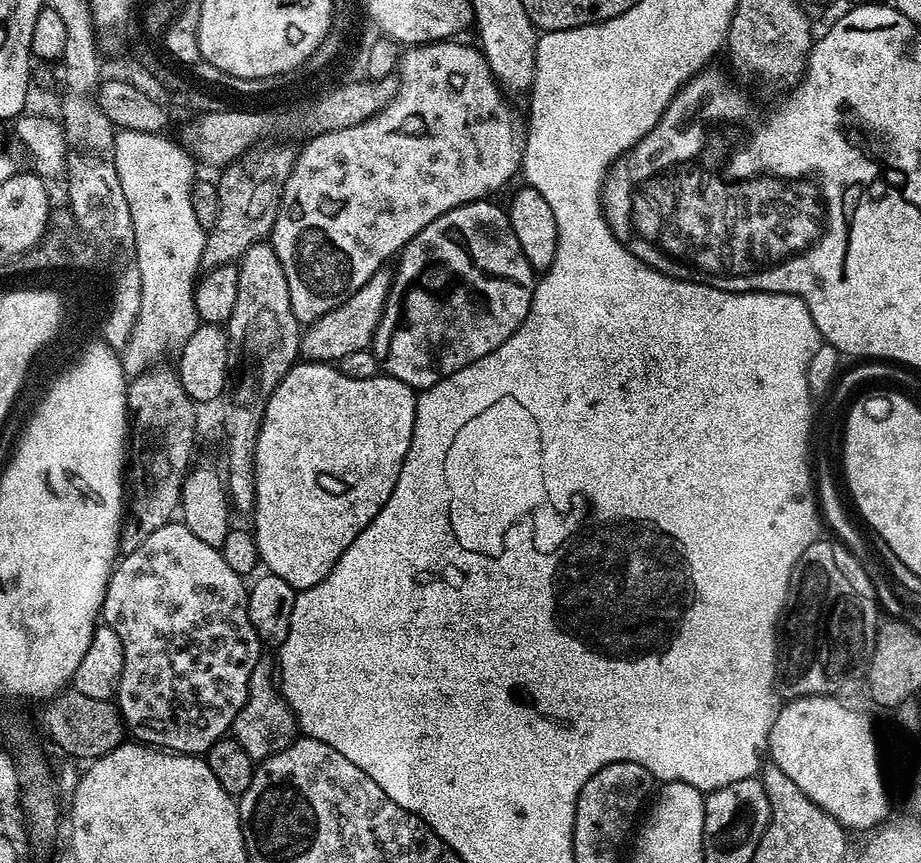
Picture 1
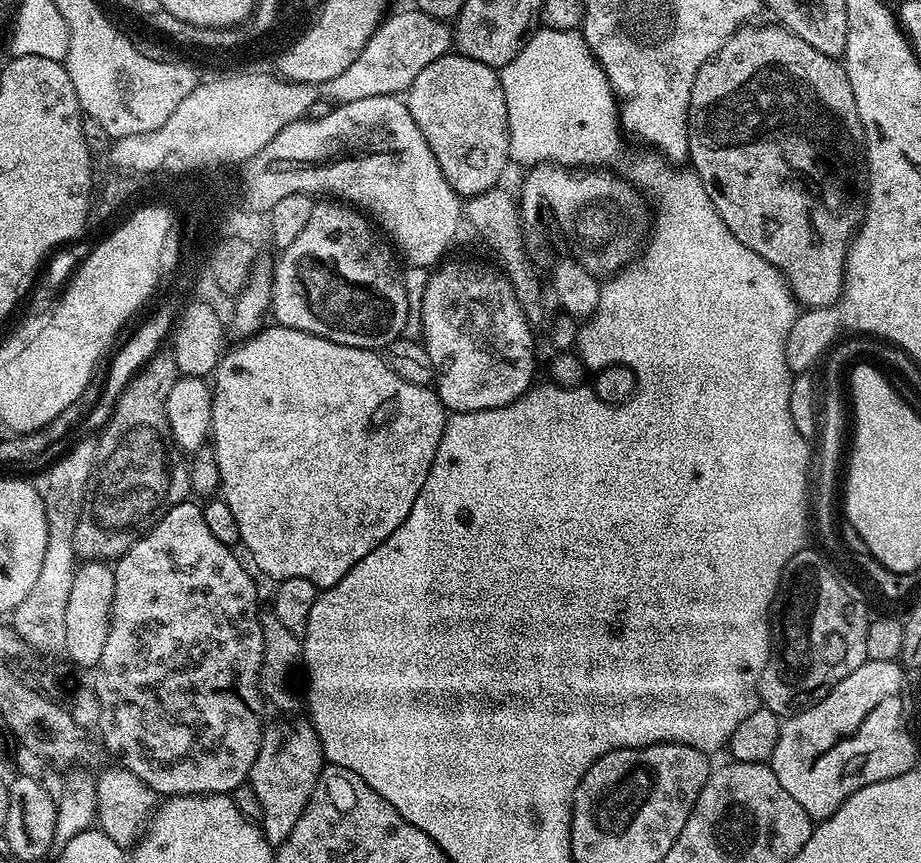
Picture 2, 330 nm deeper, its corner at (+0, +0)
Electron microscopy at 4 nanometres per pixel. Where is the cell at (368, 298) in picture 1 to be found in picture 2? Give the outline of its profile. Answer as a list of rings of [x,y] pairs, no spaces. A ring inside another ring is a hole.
[[[459,54],[443,56],[430,62],[414,78],[406,93],[406,103],[457,196],[480,195],[501,183],[500,175],[510,157],[506,96],[502,94],[497,69]]]

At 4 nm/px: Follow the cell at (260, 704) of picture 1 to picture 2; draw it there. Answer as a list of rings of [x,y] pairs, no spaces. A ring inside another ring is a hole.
[[[280,718],[277,724],[263,729],[260,749],[254,758],[250,783],[258,802],[262,802],[262,831],[268,843],[279,846],[294,830],[306,810],[316,779],[326,766],[324,751],[311,719]]]

